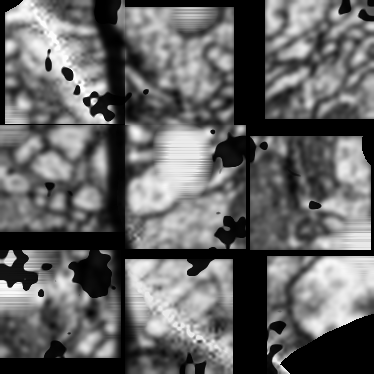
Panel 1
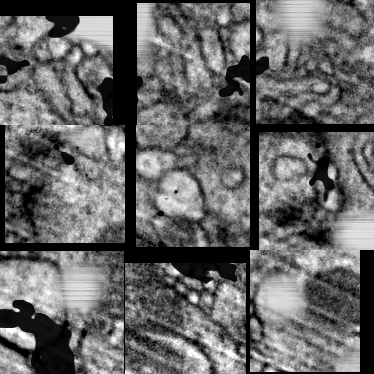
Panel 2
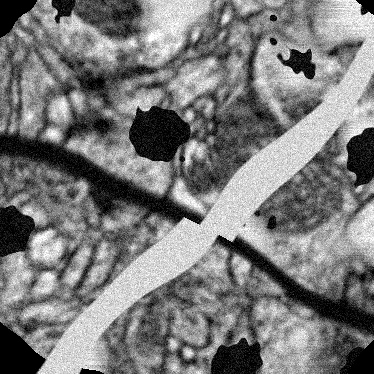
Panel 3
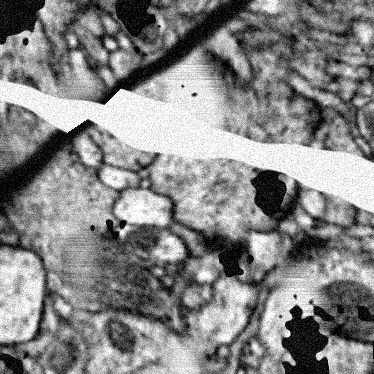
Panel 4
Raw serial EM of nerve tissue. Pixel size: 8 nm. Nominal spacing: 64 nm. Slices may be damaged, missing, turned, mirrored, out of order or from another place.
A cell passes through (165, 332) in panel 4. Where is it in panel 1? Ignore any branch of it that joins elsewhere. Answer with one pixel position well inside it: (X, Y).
(333, 169)

